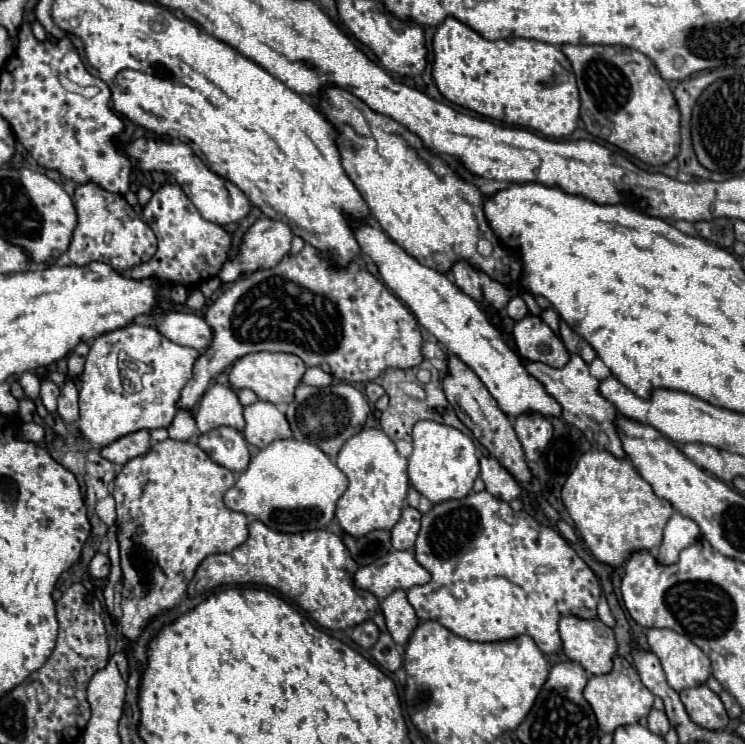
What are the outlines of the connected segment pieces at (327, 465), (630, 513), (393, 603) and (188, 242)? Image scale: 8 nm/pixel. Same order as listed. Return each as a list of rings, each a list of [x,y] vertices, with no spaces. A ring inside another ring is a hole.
[[[280,439],[252,457],[248,469],[242,471],[234,487],[226,491],[224,505],[254,517],[276,531],[312,531],[324,529],[334,519],[336,501],[346,487],[346,475],[316,445],[298,439]]]
[[[586,451],[586,455],[582,455],[582,459],[568,475],[561,490],[561,497],[588,549],[594,553],[598,561],[612,567],[620,567],[628,559],[628,555],[636,549],[648,549],[648,551],[658,549],[658,545],[662,543],[664,525],[674,513],[672,505],[666,499],[654,495],[652,487],[638,475],[630,459],[616,457],[610,451]]]
[[[398,589],[392,595],[388,595],[382,601],[382,613],[386,617],[388,633],[392,635],[394,643],[406,645],[410,633],[418,625],[418,617],[414,613],[414,607],[410,607],[410,603],[406,599],[406,591]]]
[[[164,183],[142,209],[142,221],[148,223],[156,233],[158,251],[150,261],[140,263],[128,271],[128,277],[132,279],[156,277],[162,285],[196,287],[200,285],[198,281],[206,281],[218,275],[222,263],[226,263],[228,259],[232,237],[220,225],[204,221],[180,185]]]

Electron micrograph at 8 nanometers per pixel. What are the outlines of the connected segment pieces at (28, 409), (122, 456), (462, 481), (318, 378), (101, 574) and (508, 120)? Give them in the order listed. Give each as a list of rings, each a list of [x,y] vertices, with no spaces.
[[[24,397],[24,399],[20,401],[20,409],[18,409],[18,413],[20,413],[22,421],[32,421],[32,417],[34,417],[34,413],[36,413],[36,403],[34,403],[32,399]]]
[[[136,431],[134,435],[124,435],[122,439],[116,439],[114,443],[110,443],[110,447],[102,447],[100,455],[104,459],[110,459],[112,463],[124,465],[130,459],[144,455],[148,449],[148,431]]]
[[[418,421],[412,431],[414,451],[408,459],[408,477],[416,491],[428,497],[432,503],[442,503],[446,499],[464,499],[474,485],[474,479],[480,473],[476,445],[462,431],[436,423],[436,421]]]
[[[310,367],[306,375],[302,377],[302,383],[312,385],[312,387],[328,387],[332,383],[332,375],[324,373],[320,367]]]
[[[96,553],[94,559],[90,561],[90,567],[88,567],[88,573],[96,579],[106,579],[110,575],[110,559],[108,555],[104,553]]]
[[[446,17],[432,39],[432,77],[438,85],[438,91],[452,103],[466,107],[470,111],[476,111],[482,117],[502,121],[506,125],[516,127],[534,127],[534,131],[540,131],[546,137],[562,139],[568,137],[576,125],[578,125],[578,113],[580,113],[580,97],[576,89],[576,77],[572,71],[564,69],[560,61],[568,61],[562,51],[558,51],[554,45],[532,41],[532,39],[498,39],[488,41],[482,35],[478,35],[474,29],[464,25],[462,21],[454,17]]]

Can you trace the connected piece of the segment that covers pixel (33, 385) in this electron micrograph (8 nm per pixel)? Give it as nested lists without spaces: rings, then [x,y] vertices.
[[[24,373],[20,377],[20,385],[24,389],[24,393],[28,397],[38,397],[38,389],[40,389],[40,379],[34,373]]]

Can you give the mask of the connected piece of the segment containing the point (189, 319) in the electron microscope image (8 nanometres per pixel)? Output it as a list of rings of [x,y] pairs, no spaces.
[[[178,311],[178,313],[154,315],[154,319],[156,319],[156,329],[164,337],[168,337],[170,341],[174,341],[178,345],[192,347],[200,353],[206,351],[212,335],[214,335],[210,331],[210,325],[204,321],[204,317],[200,317],[196,313]]]

